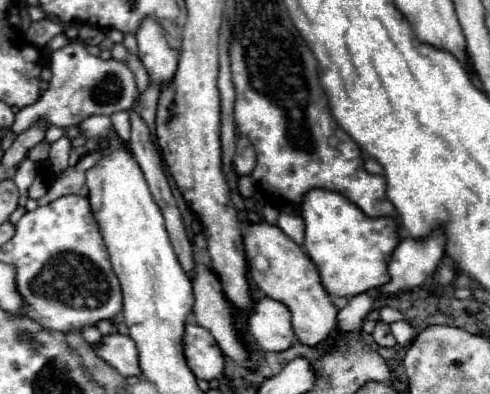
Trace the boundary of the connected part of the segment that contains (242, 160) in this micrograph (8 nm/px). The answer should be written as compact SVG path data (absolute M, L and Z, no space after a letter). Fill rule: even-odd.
M240 137L238 139L238 145L236 145L236 157L234 157L234 169L236 173L242 177L242 175L250 175L256 167L256 153L254 153L254 147L252 143L246 139L246 137Z

